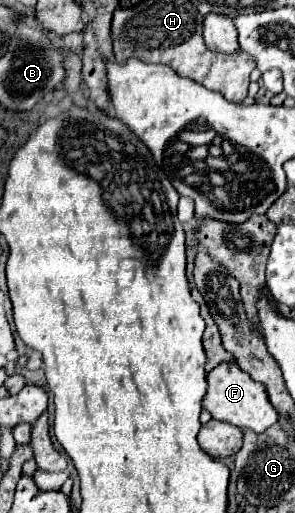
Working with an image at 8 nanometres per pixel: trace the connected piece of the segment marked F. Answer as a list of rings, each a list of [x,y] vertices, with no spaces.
[[[221,363],[213,371],[209,371],[207,385],[209,387],[207,387],[207,395],[203,397],[203,407],[215,419],[237,425],[241,431],[255,431],[255,433],[263,433],[277,423],[279,415],[267,397],[267,389],[255,383],[243,369],[231,363]]]

